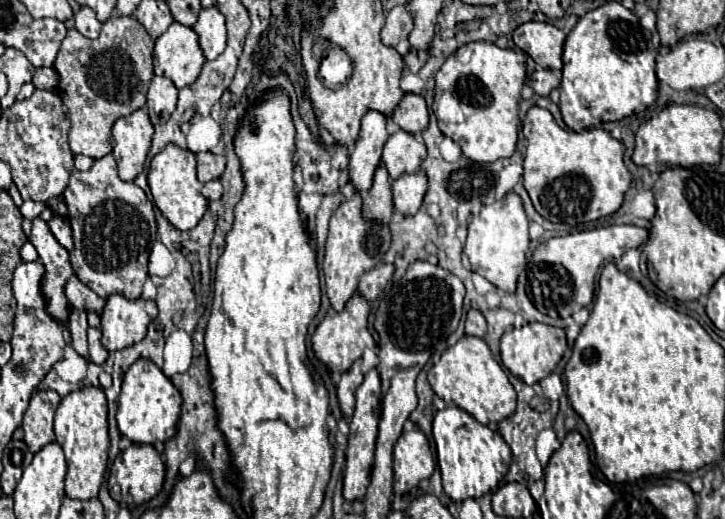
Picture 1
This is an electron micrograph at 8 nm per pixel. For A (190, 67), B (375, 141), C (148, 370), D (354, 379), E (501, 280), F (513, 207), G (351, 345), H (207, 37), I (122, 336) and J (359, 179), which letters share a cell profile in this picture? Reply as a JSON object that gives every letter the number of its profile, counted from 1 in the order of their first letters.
{"A":1,"B":2,"C":3,"D":4,"E":5,"F":5,"G":6,"H":7,"I":8,"J":2}

